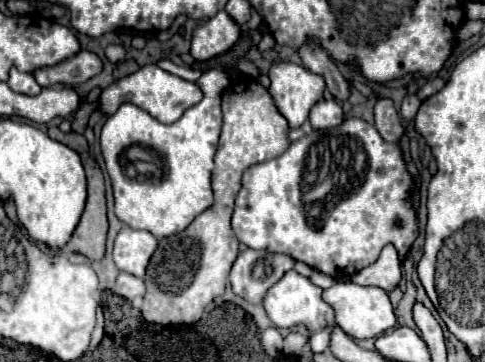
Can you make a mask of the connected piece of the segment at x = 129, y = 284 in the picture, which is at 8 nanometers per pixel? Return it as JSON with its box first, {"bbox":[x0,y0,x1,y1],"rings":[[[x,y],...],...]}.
{"bbox":[115,272,145,302],"rings":[[[121,272],[121,274],[117,276],[117,280],[115,280],[115,292],[117,292],[119,296],[123,296],[125,300],[131,302],[131,300],[143,296],[145,284],[143,284],[141,278],[135,278],[135,276],[131,276],[131,274]]]}

